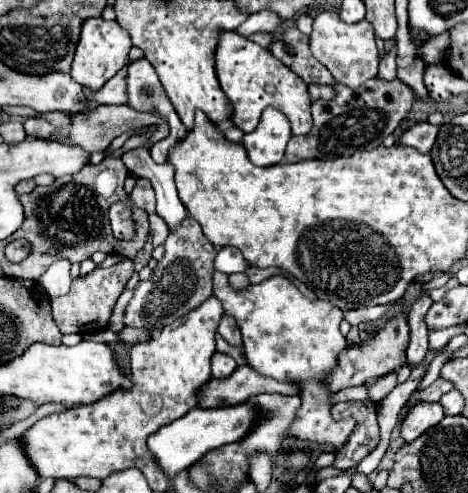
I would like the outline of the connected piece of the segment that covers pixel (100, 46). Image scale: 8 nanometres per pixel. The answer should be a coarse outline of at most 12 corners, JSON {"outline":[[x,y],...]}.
{"outline":[[116,21],[82,23],[72,79],[100,89],[132,47]]}

